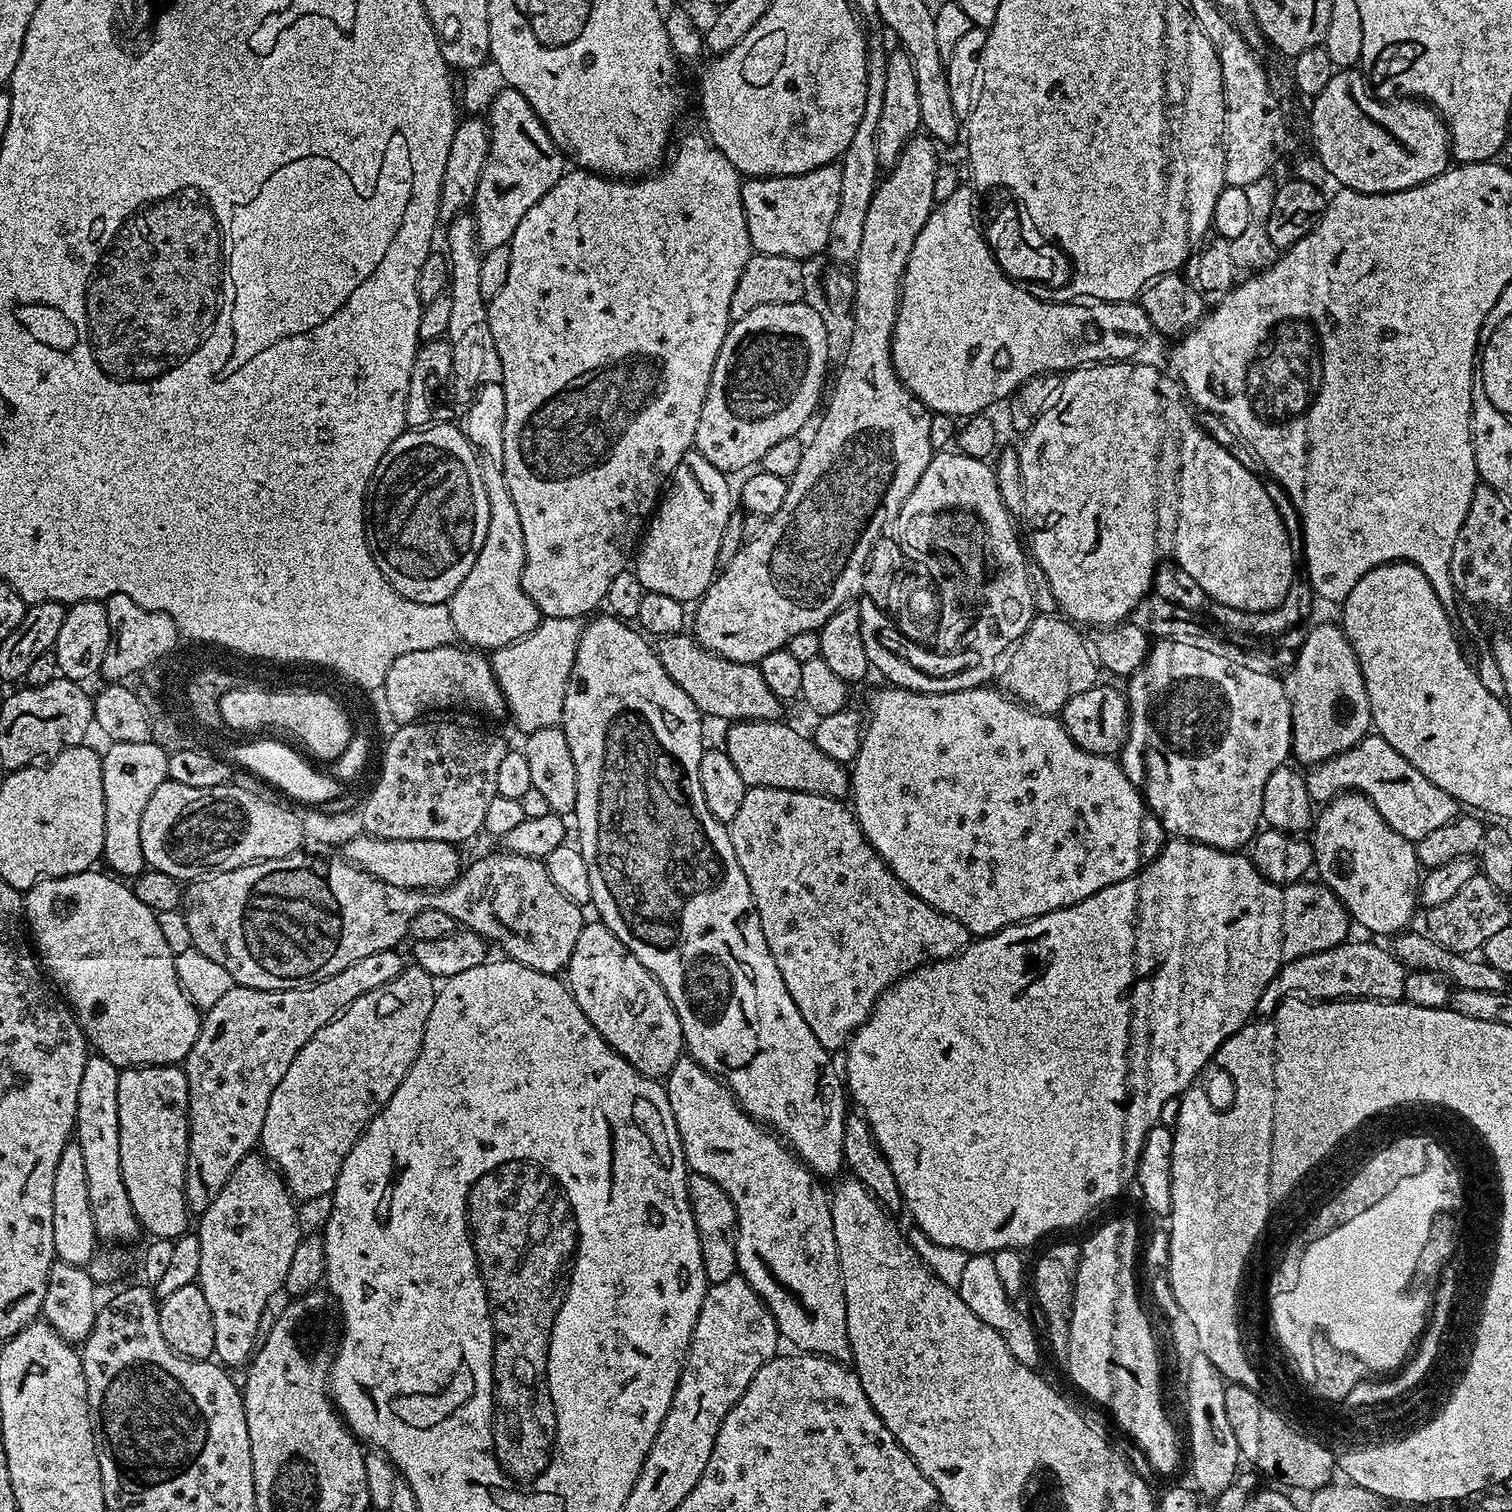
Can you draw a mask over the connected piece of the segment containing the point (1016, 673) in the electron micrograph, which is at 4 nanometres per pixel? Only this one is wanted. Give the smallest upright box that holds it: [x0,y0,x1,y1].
[999,615,1098,714]

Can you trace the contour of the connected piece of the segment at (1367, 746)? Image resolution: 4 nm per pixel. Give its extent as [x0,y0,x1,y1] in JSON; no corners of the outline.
[1304,734,1458,842]

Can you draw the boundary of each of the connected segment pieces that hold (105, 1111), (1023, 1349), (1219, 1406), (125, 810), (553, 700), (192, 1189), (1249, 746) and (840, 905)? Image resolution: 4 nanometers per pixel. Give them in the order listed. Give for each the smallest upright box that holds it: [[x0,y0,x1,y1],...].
[[74,1054,142,1240],[958,1255,1041,1369],[1184,1353,1242,1500],[100,740,168,878],[491,618,582,734],[182,950,406,1217],[1118,640,1292,852],[730,788,970,1050]]

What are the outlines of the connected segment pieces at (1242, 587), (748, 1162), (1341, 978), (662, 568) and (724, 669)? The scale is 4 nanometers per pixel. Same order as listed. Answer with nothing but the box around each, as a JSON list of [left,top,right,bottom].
[[1018,362,1298,625],[666,1054,852,1362],[1256,938,1409,1017],[634,451,734,602],[655,634,782,722]]

